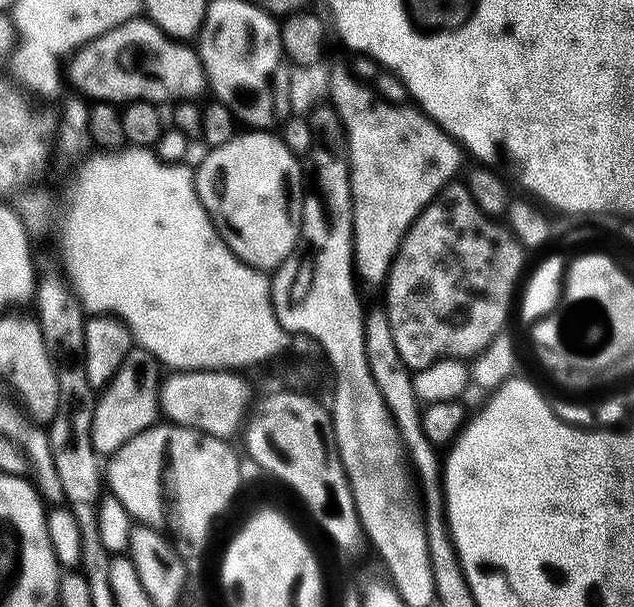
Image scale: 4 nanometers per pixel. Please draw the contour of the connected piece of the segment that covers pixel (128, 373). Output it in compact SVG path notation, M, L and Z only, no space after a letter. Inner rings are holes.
M131 348L130 354L116 371L109 385L101 390L94 403L92 443L100 455L113 455L128 439L149 429L160 417L159 386L160 362L145 349Z

